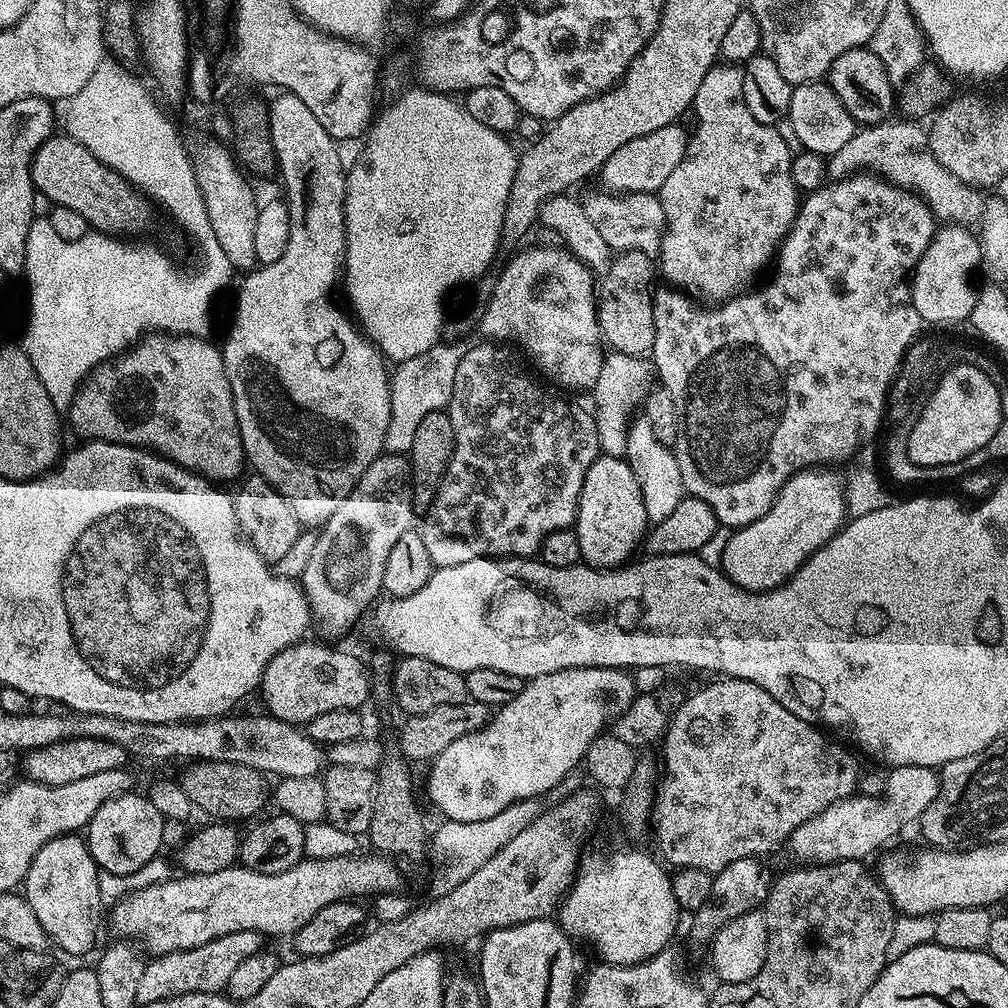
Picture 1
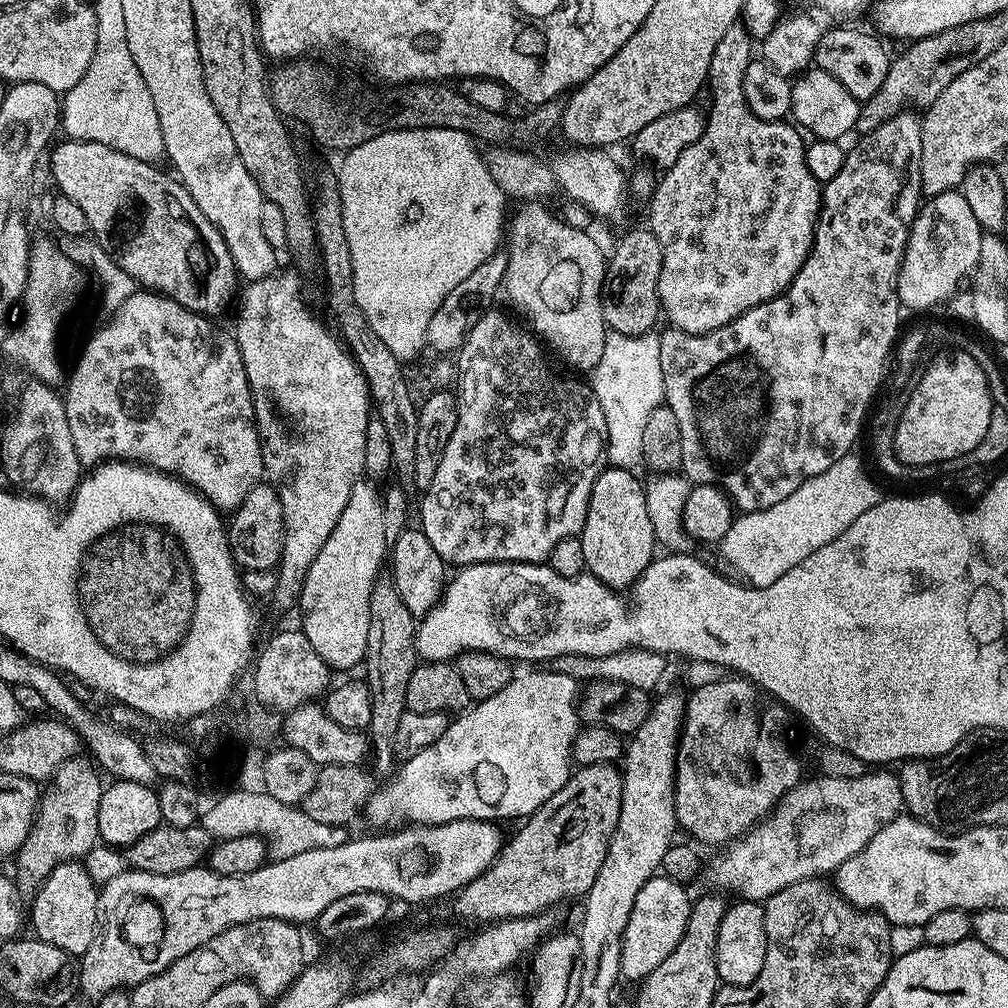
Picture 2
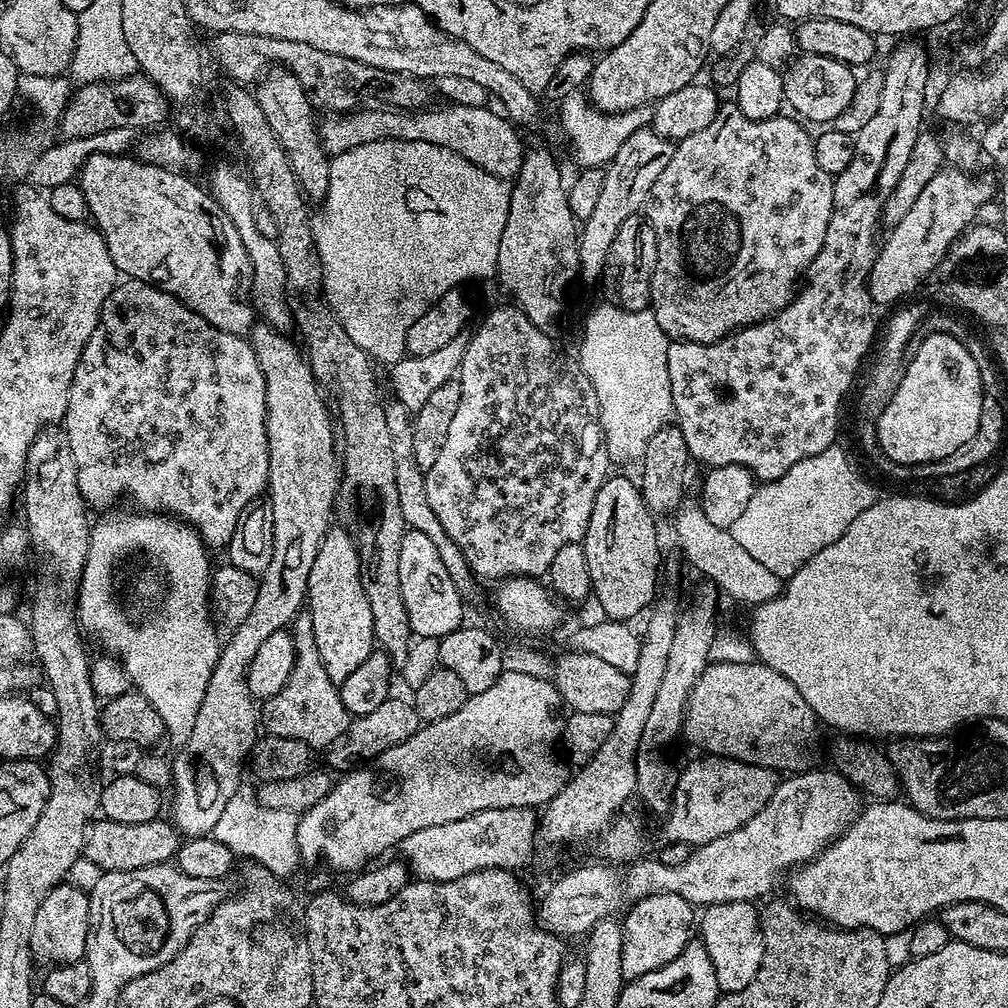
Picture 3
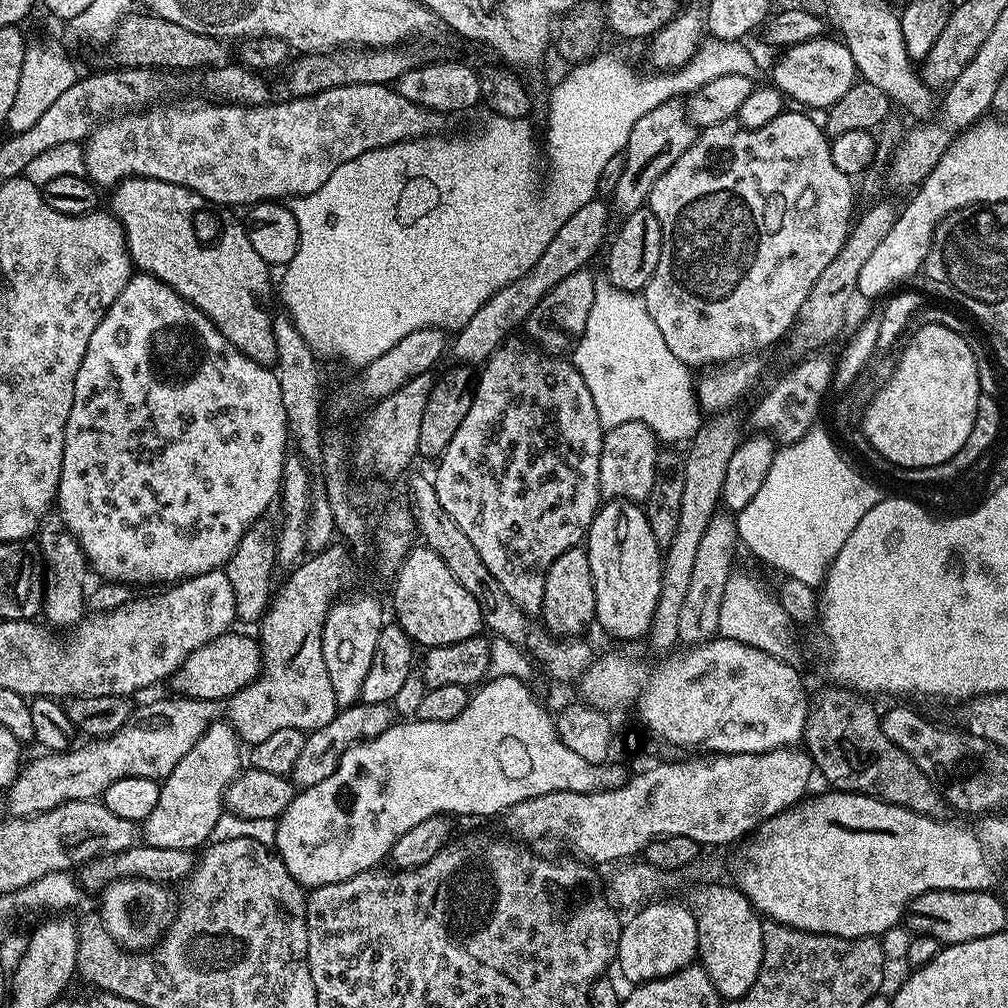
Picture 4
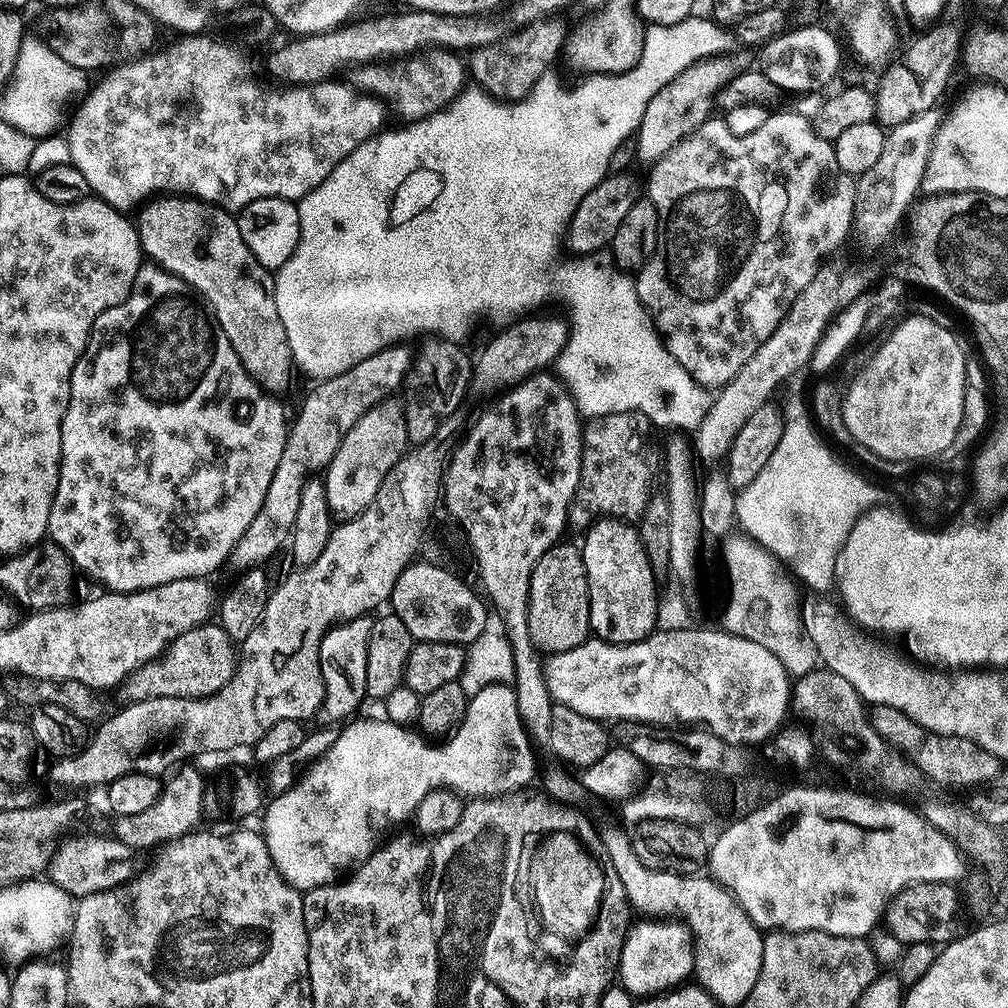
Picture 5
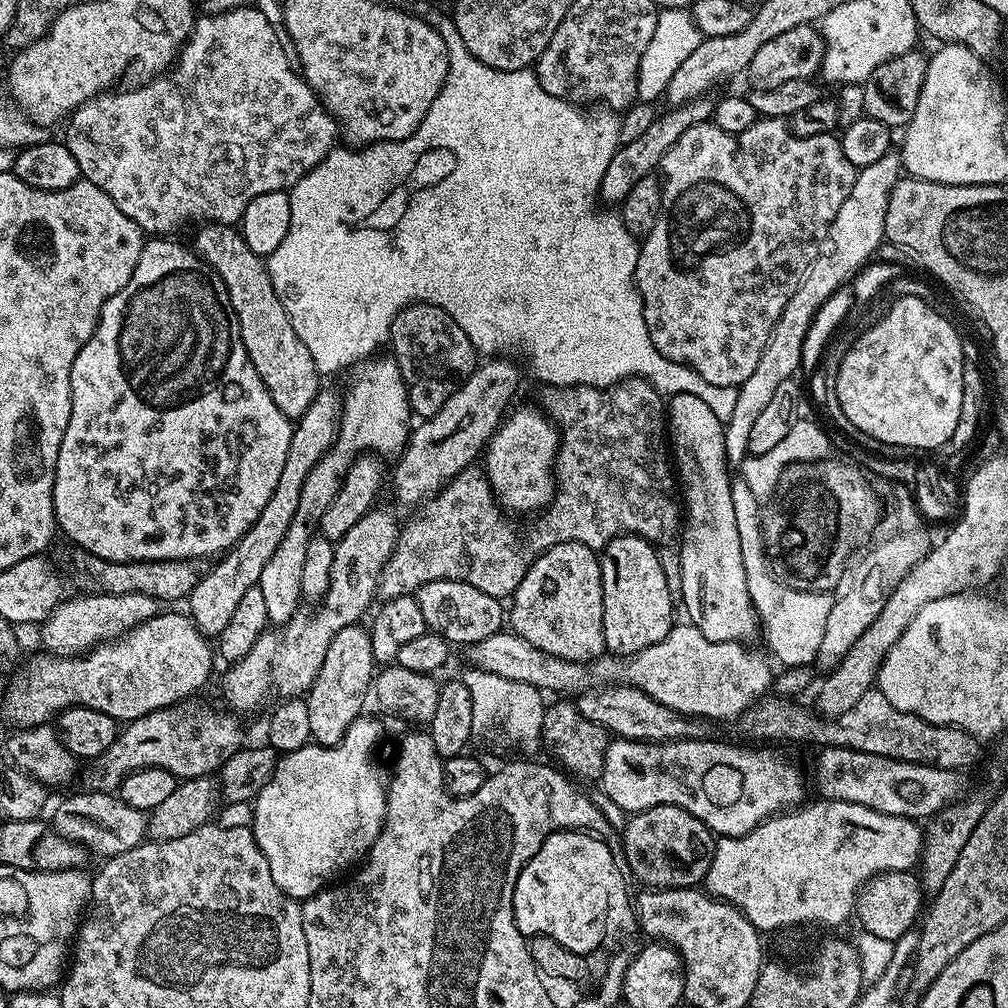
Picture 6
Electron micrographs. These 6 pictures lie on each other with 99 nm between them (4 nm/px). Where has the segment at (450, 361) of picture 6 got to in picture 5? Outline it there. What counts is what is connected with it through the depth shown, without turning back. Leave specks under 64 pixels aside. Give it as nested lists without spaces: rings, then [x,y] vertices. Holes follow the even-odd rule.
[[[428,338],[420,349],[415,349],[412,357],[412,369],[404,379],[402,397],[404,409],[402,415],[406,422],[408,439],[413,445],[424,444],[437,435],[436,431],[444,424],[447,416],[452,416],[460,408],[464,395],[468,392],[468,383],[472,380],[474,364],[468,361],[459,343],[443,338]]]

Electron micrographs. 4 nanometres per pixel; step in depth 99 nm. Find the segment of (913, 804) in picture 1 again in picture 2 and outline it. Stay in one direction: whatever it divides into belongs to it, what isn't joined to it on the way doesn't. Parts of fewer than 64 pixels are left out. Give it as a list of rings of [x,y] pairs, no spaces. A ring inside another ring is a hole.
[[[868,770],[862,778],[830,778],[817,775],[816,780],[805,779],[796,788],[791,788],[780,803],[764,817],[755,828],[744,833],[739,840],[732,841],[712,861],[707,861],[706,876],[713,889],[721,893],[733,892],[736,898],[763,902],[778,890],[803,880],[824,878],[835,873],[842,862],[854,858],[895,816],[901,815],[904,799],[900,789],[900,777],[892,770]]]

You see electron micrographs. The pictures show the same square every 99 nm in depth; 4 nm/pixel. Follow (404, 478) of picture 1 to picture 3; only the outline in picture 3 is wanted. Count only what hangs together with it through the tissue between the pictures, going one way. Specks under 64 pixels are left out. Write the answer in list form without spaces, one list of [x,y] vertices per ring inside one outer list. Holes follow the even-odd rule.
[[[329,527],[324,535],[318,558],[314,558],[314,570],[310,570],[306,615],[312,619],[314,642],[326,666],[326,674],[337,686],[374,650],[374,618],[370,618],[370,602],[366,602],[366,590],[362,590],[360,577],[360,551],[345,528]]]

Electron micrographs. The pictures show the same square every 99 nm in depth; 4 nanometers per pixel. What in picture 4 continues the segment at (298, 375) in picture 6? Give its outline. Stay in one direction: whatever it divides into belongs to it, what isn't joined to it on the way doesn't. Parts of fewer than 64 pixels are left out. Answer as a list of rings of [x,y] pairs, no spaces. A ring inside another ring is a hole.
[[[131,176],[128,180],[122,180],[119,184],[111,189],[112,205],[110,211],[115,216],[116,221],[124,227],[124,237],[126,238],[126,246],[128,253],[132,259],[133,265],[141,273],[158,278],[162,282],[166,282],[172,287],[183,300],[190,301],[195,308],[206,313],[213,322],[216,323],[216,329],[231,342],[235,348],[242,354],[246,354],[246,358],[250,358],[254,362],[265,366],[272,366],[276,363],[276,343],[274,342],[274,330],[272,329],[273,313],[268,313],[264,309],[264,299],[268,296],[268,272],[270,265],[262,258],[258,258],[258,253],[254,250],[254,246],[250,246],[250,238],[243,223],[235,224],[228,216],[223,216],[221,209],[217,205],[210,203],[206,198],[202,198],[202,194],[198,194],[189,188],[183,188],[177,184],[170,182],[162,182],[154,178],[146,178],[145,176]]]

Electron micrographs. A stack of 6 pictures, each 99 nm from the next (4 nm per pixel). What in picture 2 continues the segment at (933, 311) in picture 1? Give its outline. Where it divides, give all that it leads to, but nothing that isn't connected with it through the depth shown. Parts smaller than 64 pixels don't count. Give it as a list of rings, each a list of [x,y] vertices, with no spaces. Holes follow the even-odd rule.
[[[960,190],[943,192],[937,196],[925,199],[920,211],[916,213],[912,229],[908,235],[908,245],[900,263],[900,273],[896,279],[896,293],[901,305],[908,308],[932,308],[943,300],[948,300],[956,292],[960,279],[967,277],[978,262],[983,233],[977,218],[970,210]]]

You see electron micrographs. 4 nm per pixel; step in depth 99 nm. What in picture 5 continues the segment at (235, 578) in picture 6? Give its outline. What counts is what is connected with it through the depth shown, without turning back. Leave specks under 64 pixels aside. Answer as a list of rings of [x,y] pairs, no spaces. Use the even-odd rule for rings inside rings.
[[[403,343],[393,344],[391,348],[382,349],[381,352],[376,354],[370,354],[370,358],[358,362],[352,369],[346,370],[345,373],[338,374],[337,377],[329,380],[319,381],[315,386],[312,386],[316,388],[309,390],[308,397],[300,404],[300,413],[297,414],[296,420],[294,416],[291,421],[286,446],[282,450],[282,458],[278,461],[278,470],[274,470],[274,482],[270,482],[266,502],[262,502],[262,510],[258,510],[258,514],[254,514],[254,522],[250,522],[246,534],[242,534],[242,538],[238,538],[238,546],[234,546],[234,550],[228,556],[228,564],[231,567],[236,567],[237,573],[243,574],[251,568],[267,565],[267,560],[283,544],[285,547],[286,541],[295,526],[295,519],[298,517],[298,506],[301,505],[304,484],[313,479],[314,474],[323,473],[327,469],[329,462],[334,458],[334,454],[342,442],[342,438],[354,426],[354,422],[358,422],[358,418],[362,414],[369,412],[375,404],[387,401],[389,399],[387,396],[391,392],[399,393],[401,391],[404,379],[412,369],[413,357],[413,353],[411,351],[407,352],[404,347]]]

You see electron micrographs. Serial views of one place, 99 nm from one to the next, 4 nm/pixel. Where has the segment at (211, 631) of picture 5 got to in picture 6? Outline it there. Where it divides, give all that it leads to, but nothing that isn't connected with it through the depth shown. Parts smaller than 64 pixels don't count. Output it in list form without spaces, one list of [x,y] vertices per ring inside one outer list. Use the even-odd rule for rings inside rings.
[[[161,611],[154,617],[149,618],[146,622],[142,622],[137,628],[131,628],[124,635],[116,637],[115,640],[109,640],[103,644],[97,644],[95,648],[91,648],[89,652],[78,656],[53,656],[51,654],[39,654],[12,681],[8,684],[8,693],[4,696],[4,712],[8,715],[8,720],[12,726],[16,728],[33,728],[39,724],[46,724],[55,721],[60,713],[65,712],[67,708],[89,708],[90,710],[98,710],[102,714],[110,714],[110,718],[114,718],[117,722],[127,722],[129,720],[137,720],[146,714],[150,714],[159,708],[171,708],[181,702],[187,701],[208,679],[212,676],[212,656],[214,660],[214,648],[210,645],[209,637],[203,632],[196,629],[196,623],[193,622],[191,615],[180,612],[164,612]]]

